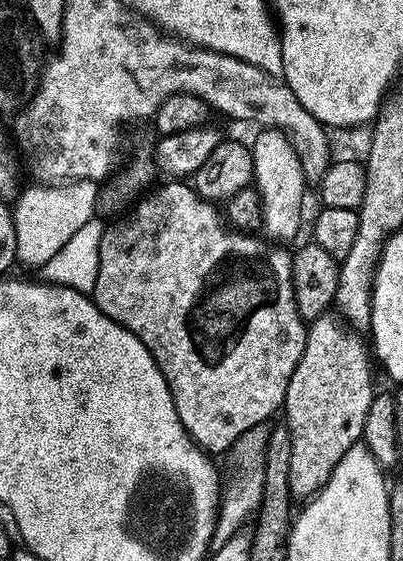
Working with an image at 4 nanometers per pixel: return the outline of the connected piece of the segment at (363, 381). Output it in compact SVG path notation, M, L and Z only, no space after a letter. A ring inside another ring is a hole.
M335 315L310 322L305 355L301 355L301 363L297 363L297 371L293 371L285 406L285 414L287 413L285 424L291 433L291 460L287 462L287 488L292 498L316 497L329 483L333 471L337 471L341 459L345 459L345 455L349 455L353 446L363 440L365 419L369 419L369 407L373 407L377 390L375 390L376 366L373 364L372 350L368 342L366 345L359 337L362 336L355 332L348 322Z

